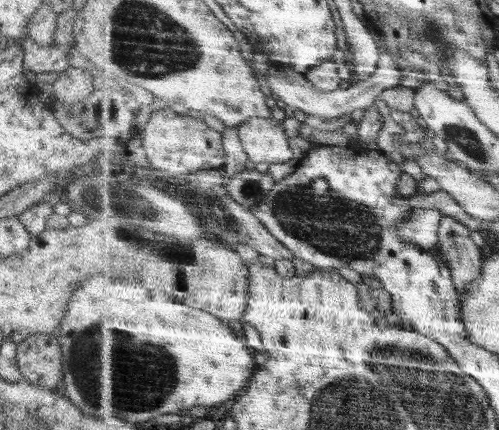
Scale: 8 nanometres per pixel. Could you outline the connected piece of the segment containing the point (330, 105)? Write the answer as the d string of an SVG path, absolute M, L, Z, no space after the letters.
M383 47L382 58L380 59L379 69L367 81L353 80L352 85L346 89L339 88L337 91L329 92L319 89L306 74L298 72L291 66L284 66L283 70L278 69L276 64L272 64L269 73L264 77L266 90L271 94L279 96L279 99L287 105L294 106L305 112L307 115L316 115L326 120L338 120L345 117L345 114L351 114L357 109L367 110L375 106L375 101L381 99L382 93L391 88L401 86L403 75L406 68L400 67L393 53L389 54Z

